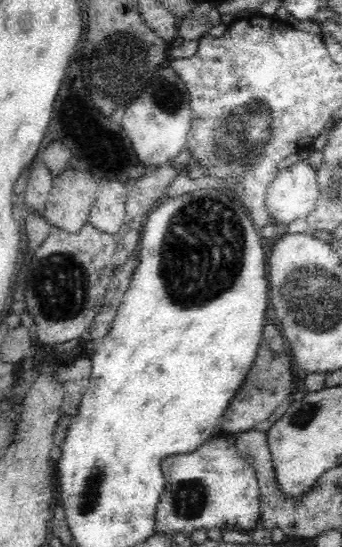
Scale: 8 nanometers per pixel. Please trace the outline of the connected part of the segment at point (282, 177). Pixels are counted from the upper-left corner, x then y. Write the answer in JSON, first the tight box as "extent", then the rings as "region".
{"extent":[266,161,322,227],"region":[[[304,161],[278,171],[268,187],[266,207],[276,225],[290,227],[298,219],[308,219],[322,197],[314,167]]]}

